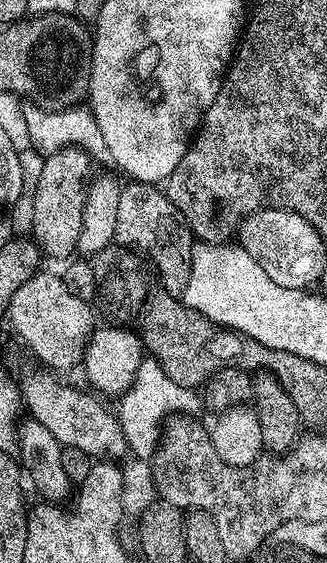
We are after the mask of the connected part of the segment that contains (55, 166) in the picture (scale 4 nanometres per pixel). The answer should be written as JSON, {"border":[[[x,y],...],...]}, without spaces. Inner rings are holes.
{"border":[[[63,148],[57,152],[51,152],[44,157],[42,174],[38,178],[38,186],[34,189],[34,222],[32,223],[31,235],[45,253],[52,256],[71,257],[77,251],[79,232],[82,230],[83,208],[86,199],[84,183],[92,172],[94,161],[83,148]]]}

